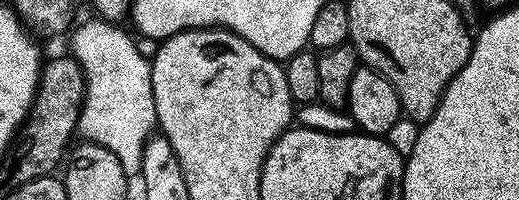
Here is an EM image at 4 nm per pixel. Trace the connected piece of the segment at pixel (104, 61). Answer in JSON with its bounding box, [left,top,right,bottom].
[70,19,156,175]

